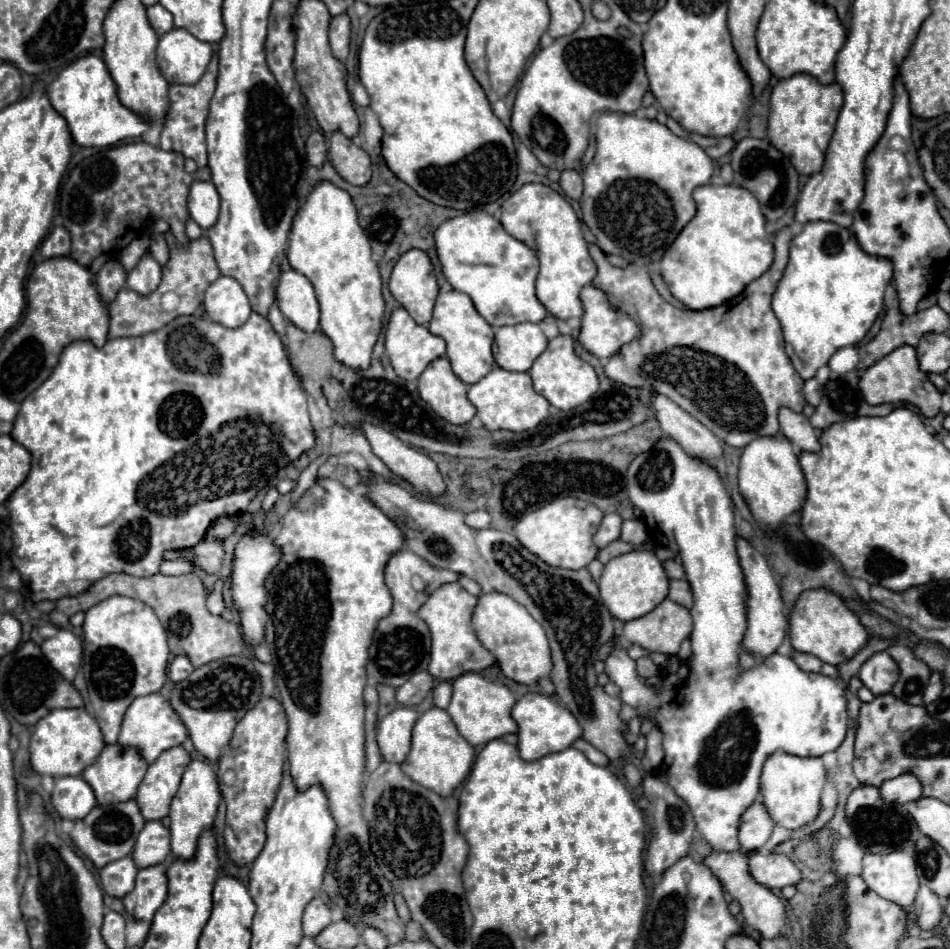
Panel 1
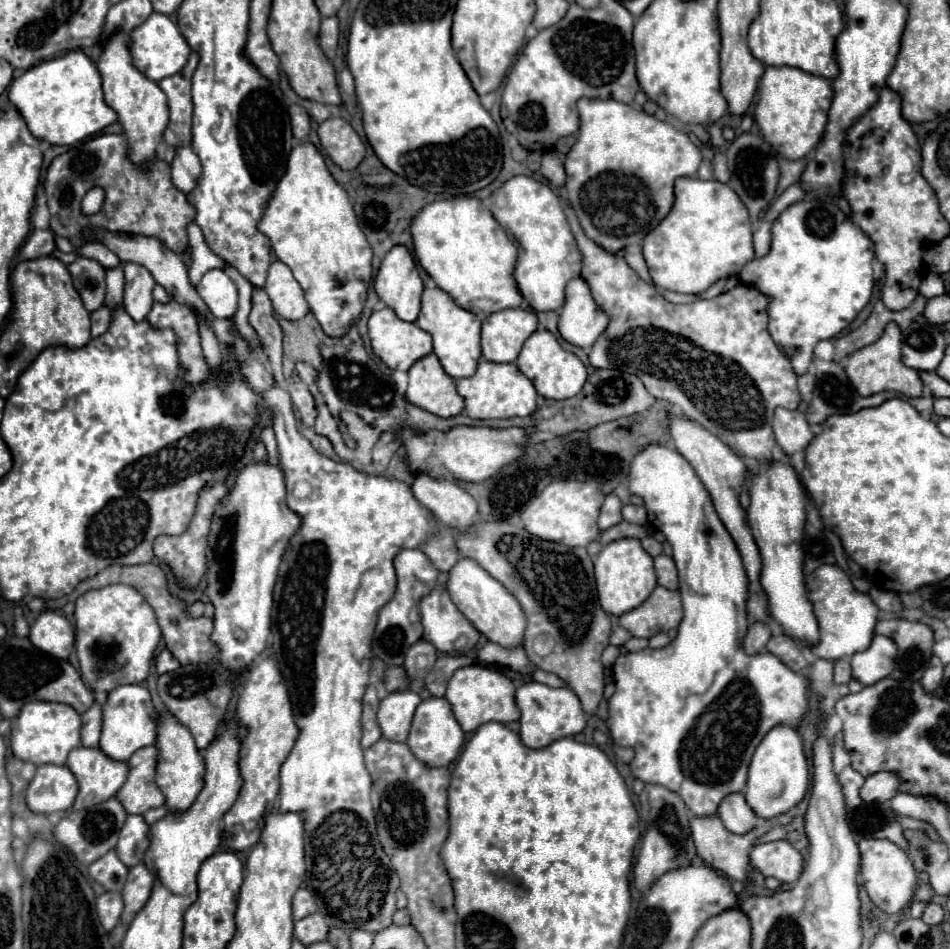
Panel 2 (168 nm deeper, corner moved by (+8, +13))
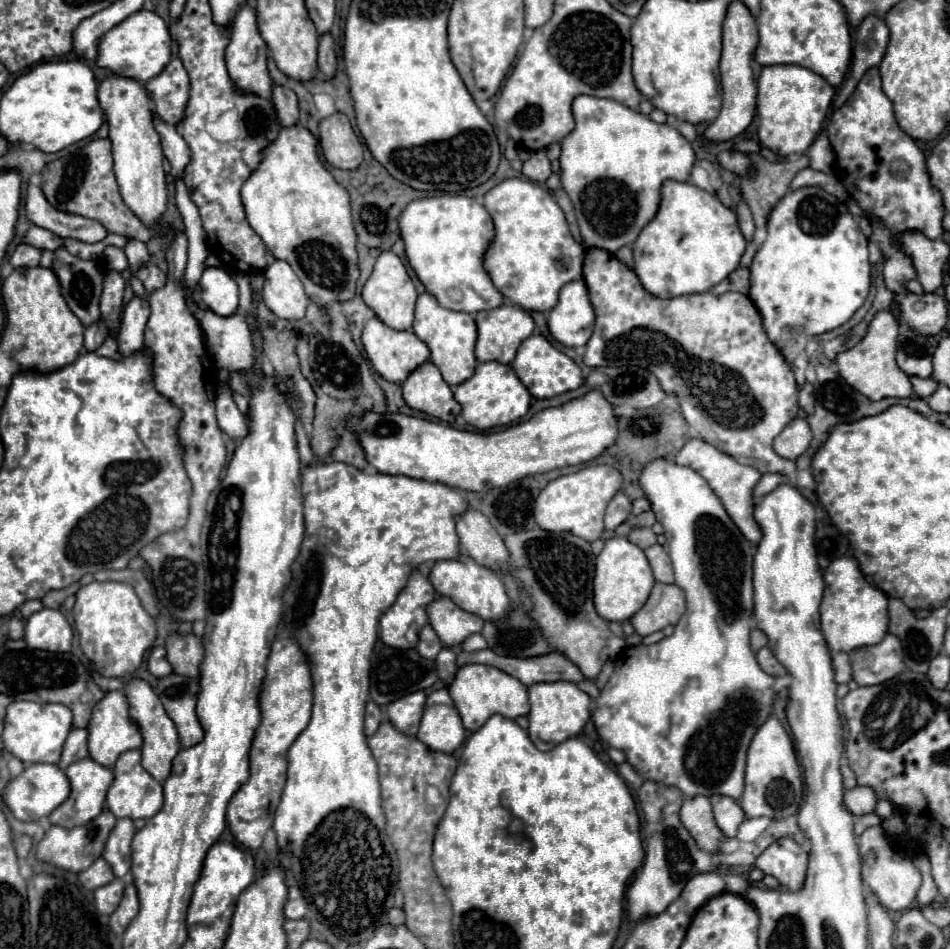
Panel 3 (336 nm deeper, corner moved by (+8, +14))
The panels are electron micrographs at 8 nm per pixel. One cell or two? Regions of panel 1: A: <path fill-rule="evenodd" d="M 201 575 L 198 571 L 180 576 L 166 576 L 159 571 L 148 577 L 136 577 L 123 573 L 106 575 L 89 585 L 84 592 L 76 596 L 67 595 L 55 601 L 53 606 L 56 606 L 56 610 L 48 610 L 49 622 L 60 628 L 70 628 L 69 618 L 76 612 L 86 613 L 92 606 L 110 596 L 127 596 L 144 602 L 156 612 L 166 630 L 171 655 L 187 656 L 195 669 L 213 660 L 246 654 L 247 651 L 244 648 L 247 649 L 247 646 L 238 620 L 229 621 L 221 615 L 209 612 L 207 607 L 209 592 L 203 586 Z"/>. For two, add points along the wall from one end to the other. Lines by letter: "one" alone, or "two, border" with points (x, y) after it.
A: one

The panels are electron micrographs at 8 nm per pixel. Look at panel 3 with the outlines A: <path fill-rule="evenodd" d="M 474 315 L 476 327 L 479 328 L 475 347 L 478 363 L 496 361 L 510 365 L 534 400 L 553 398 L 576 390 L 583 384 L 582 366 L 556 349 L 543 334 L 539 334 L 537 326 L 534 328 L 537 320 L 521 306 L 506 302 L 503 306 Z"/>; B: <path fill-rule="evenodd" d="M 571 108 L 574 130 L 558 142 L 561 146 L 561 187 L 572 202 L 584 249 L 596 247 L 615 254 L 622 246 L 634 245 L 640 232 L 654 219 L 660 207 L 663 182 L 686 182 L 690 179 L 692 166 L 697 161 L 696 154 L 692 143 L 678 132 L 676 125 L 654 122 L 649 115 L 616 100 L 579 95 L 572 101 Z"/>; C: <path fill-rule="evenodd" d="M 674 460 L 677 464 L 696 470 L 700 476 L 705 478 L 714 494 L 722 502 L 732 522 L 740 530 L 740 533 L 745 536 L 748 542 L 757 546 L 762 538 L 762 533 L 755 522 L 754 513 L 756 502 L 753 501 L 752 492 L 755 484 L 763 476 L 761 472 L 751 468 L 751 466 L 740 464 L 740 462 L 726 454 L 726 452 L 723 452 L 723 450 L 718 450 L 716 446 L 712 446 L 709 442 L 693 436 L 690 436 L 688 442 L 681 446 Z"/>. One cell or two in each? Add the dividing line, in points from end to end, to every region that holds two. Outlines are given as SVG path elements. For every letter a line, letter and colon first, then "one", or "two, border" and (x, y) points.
A: two, border (536, 332), (533, 332), (519, 345), (513, 360), (508, 364)
B: one
C: one

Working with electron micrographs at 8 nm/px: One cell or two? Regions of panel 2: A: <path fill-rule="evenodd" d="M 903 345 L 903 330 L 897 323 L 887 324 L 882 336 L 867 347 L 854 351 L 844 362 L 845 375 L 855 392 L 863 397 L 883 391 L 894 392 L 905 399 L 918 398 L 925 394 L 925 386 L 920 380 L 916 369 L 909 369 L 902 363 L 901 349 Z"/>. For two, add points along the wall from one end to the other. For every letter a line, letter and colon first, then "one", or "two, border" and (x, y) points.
A: one

